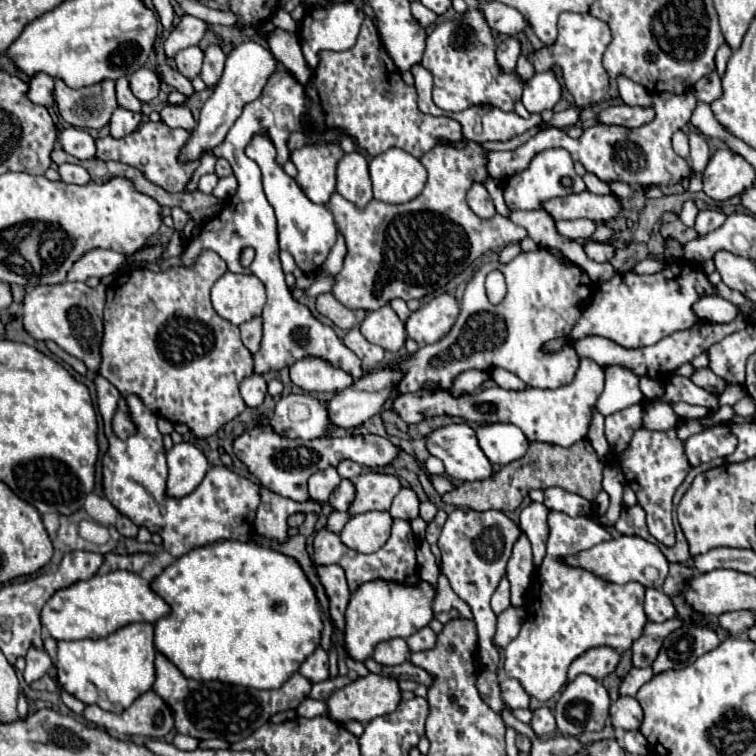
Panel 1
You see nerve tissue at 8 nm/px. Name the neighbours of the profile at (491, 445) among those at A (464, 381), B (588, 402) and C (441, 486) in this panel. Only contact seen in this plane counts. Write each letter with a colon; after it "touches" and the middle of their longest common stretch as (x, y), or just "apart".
A: apart
B: touches (510, 423)
C: apart

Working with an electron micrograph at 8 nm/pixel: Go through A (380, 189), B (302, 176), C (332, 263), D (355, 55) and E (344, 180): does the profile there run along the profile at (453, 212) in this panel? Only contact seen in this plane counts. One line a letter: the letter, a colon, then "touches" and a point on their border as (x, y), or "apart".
A: touches (411, 199)
B: touches (330, 197)
C: touches (344, 254)
D: touches (433, 147)
E: touches (352, 201)

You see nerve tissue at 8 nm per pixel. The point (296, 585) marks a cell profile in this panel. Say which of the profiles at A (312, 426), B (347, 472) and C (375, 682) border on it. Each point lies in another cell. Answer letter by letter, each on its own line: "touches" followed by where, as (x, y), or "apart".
A: apart
B: apart
C: apart

